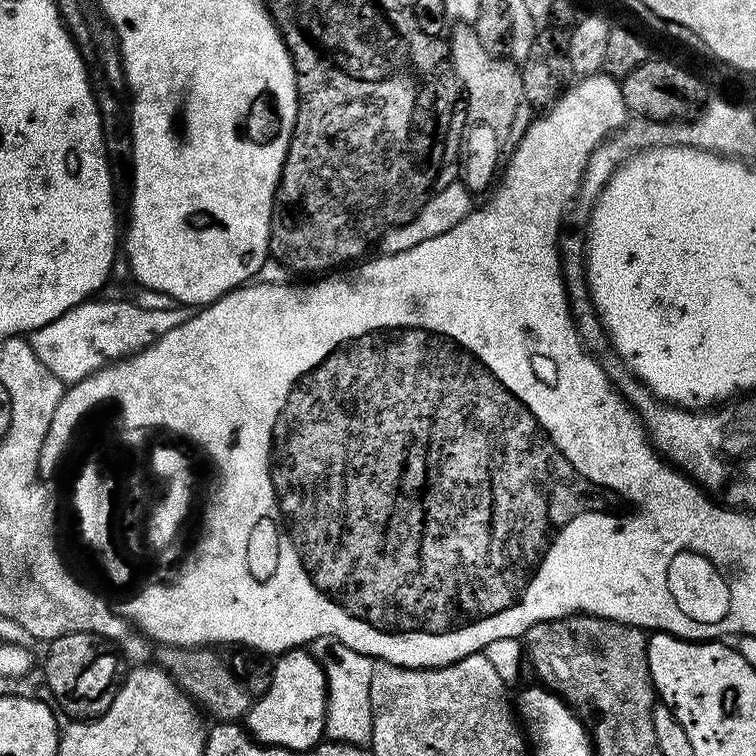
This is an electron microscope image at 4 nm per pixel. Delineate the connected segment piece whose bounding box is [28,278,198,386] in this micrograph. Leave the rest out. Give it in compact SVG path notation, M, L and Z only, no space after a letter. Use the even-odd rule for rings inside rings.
M110 278L102 285L98 293L100 298L90 298L78 306L71 307L46 326L29 333L29 344L38 360L66 386L77 384L82 378L96 372L105 364L115 363L134 352L148 348L163 334L174 330L175 326L188 322L198 311L195 305L179 305L176 299L170 297L170 294L146 287L133 279L127 278L128 280L122 282L116 279Z

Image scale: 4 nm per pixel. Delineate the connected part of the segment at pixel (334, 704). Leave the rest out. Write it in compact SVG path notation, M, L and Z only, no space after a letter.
M332 636L313 640L310 651L324 667L328 683L328 709L324 734L337 744L367 745L372 738L372 711L370 710L370 678L374 667L373 657L362 654Z

